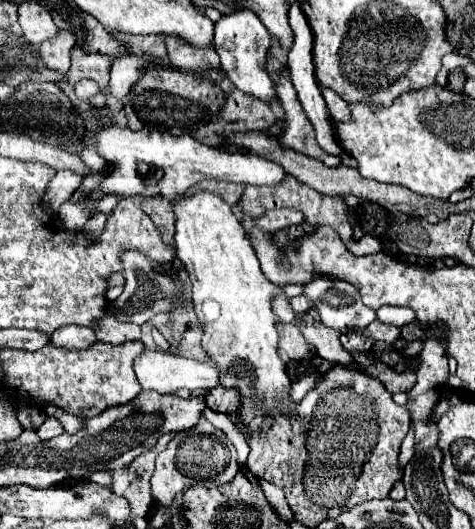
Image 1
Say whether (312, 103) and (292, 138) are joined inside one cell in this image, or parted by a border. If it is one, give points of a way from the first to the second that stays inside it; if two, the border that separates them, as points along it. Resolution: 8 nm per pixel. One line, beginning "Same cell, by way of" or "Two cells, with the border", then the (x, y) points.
Two cells, with the border (286, 72), (288, 72), (295, 86), (299, 101), (311, 125), (313, 125), (317, 143), (329, 155), (340, 160)

